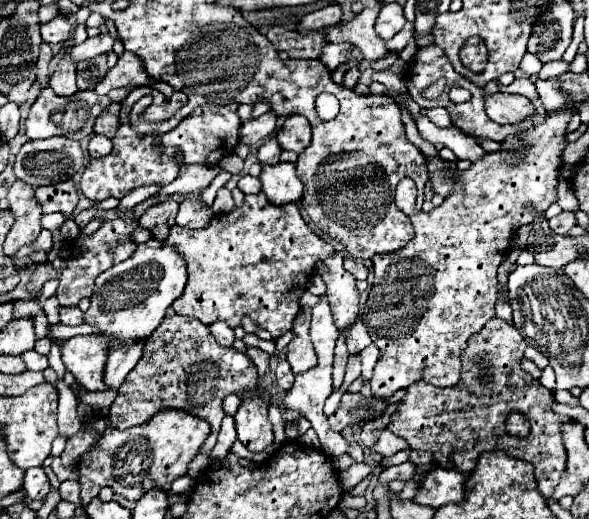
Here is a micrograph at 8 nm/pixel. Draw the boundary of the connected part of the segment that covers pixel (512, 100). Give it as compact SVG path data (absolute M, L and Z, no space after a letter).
M498 93L486 97L486 113L492 121L506 125L506 123L520 123L534 115L534 107L524 95L510 95Z

